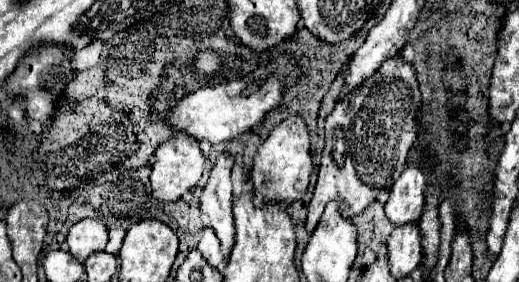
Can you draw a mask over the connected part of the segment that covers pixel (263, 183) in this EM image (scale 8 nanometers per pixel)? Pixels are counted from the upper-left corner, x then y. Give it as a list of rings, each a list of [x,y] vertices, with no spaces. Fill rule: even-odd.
[[[288,116],[268,136],[254,156],[252,182],[256,188],[256,204],[284,202],[290,204],[300,200],[308,188],[312,174],[312,152],[310,152],[310,130],[300,116]]]

